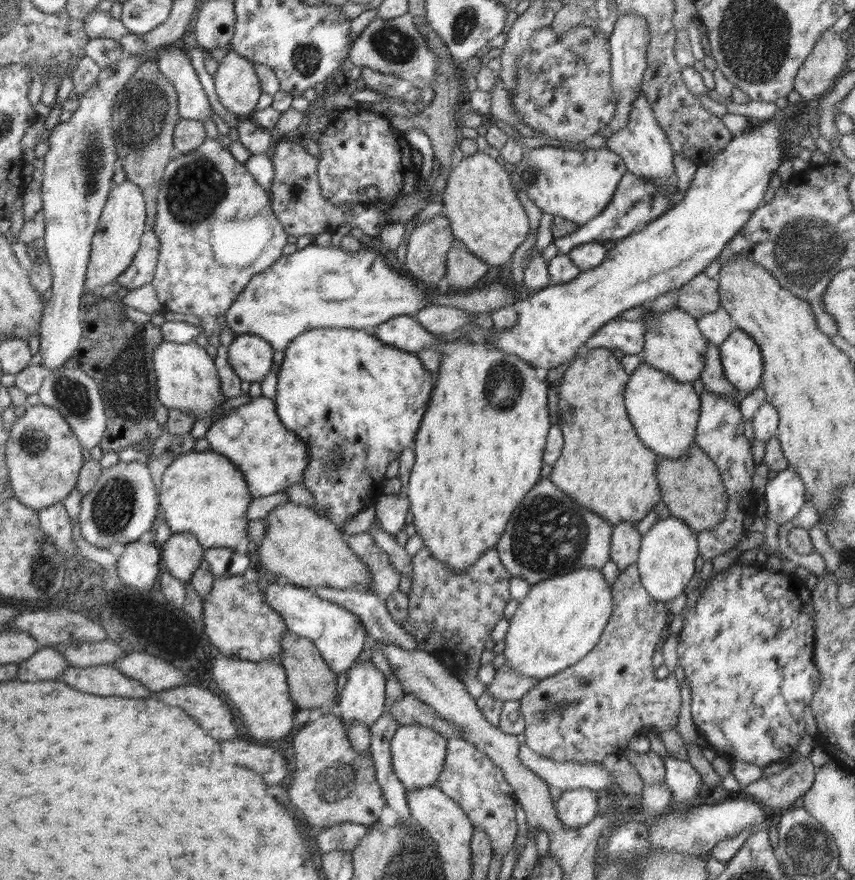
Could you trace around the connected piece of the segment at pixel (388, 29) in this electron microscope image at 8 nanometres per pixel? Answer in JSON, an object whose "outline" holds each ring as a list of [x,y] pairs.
{"outline":[[[410,13],[390,20],[376,17],[353,40],[347,57],[354,66],[367,66],[380,74],[392,74],[410,81],[413,87],[420,90],[424,87],[432,88],[440,64],[439,56],[429,50],[427,40],[418,32]]]}

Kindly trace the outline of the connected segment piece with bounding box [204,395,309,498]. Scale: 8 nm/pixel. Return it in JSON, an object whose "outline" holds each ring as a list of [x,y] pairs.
{"outline":[[[264,395],[251,397],[251,401],[246,405],[240,405],[214,420],[204,438],[208,440],[210,450],[225,456],[240,469],[252,498],[268,496],[282,491],[286,492],[289,486],[303,481],[309,463],[308,447],[297,434],[288,430],[281,423],[275,409],[275,403]]]}

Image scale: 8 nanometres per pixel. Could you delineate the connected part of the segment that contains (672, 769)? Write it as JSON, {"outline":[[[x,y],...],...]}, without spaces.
{"outline":[[[670,752],[665,756],[664,766],[664,780],[678,805],[692,804],[703,784],[700,774],[688,761],[676,759]]]}

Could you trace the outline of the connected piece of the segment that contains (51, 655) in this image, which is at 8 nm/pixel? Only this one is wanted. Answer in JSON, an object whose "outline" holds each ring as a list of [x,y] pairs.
{"outline":[[[43,647],[18,665],[18,680],[44,682],[59,680],[69,664],[61,652],[52,647]]]}

